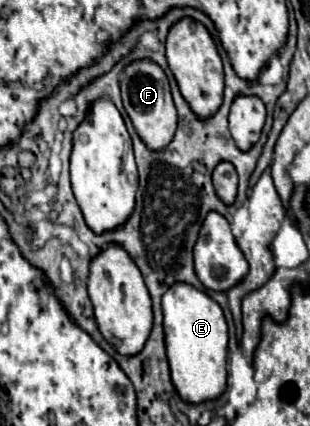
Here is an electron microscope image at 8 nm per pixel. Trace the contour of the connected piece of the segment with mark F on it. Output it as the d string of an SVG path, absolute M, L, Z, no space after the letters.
M149 59L133 61L131 65L127 65L127 69L123 71L123 77L119 77L119 81L121 81L123 107L131 119L137 135L141 137L141 141L151 151L165 149L177 131L177 111L175 111L175 105L171 99L167 77L161 71L161 67Z

